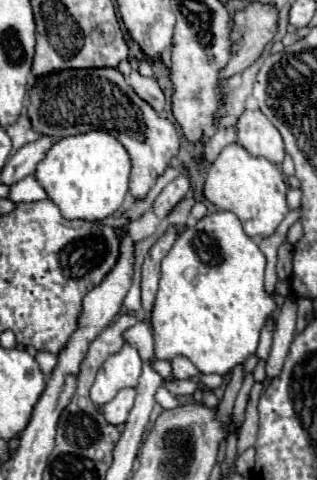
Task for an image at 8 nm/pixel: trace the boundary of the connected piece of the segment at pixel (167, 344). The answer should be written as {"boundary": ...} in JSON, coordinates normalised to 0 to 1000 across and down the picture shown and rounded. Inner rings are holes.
{"boundary":[[[732,442],[650,446],[606,475],[574,479],[543,521],[511,542],[492,629],[473,654],[492,746],[543,750],[562,738],[580,738],[637,779],[675,775],[707,783],[801,738],[820,688],[839,663],[871,646],[864,621],[833,604],[833,554],[839,538],[826,521],[776,492],[751,450]]]}

